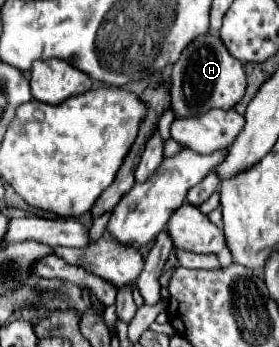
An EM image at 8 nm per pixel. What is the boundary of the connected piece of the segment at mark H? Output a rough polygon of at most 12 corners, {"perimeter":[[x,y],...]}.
{"perimeter":[[218,36],[190,42],[172,66],[176,118],[234,108],[242,62]]}

